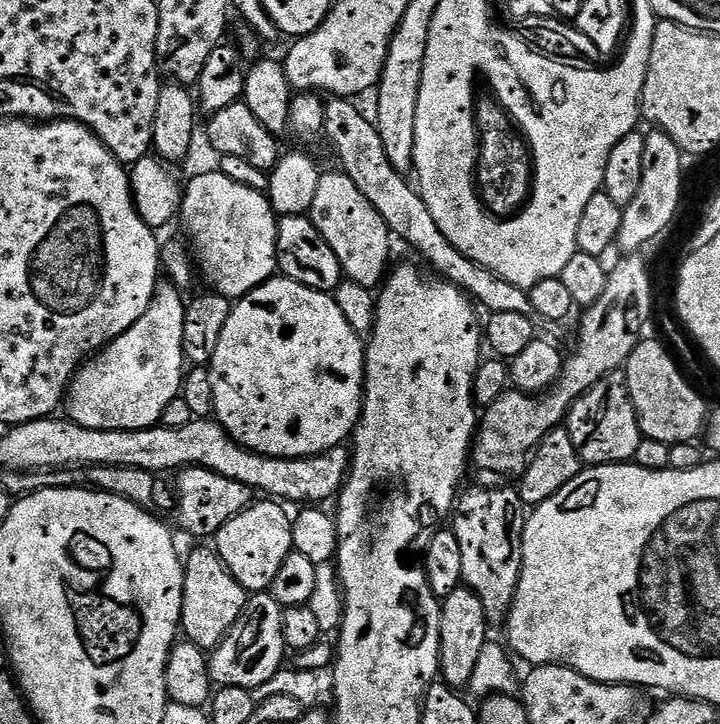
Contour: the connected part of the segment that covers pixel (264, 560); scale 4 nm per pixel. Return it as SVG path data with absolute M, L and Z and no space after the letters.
M268 498L261 501L261 504L259 502L250 504L244 512L230 518L230 522L222 525L214 537L216 555L228 569L229 575L236 579L249 594L271 589L274 574L282 570L282 562L286 562L286 558L294 550L292 547L293 517L284 513L285 505Z

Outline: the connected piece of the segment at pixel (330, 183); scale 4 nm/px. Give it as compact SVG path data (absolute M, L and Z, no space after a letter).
M342 170L325 171L321 175L310 219L318 234L326 238L326 246L334 250L334 258L338 258L340 271L349 281L369 290L379 289L385 283L393 263L394 233L382 214L378 214L378 210L370 206L366 194L362 194L362 190L358 190L358 186L354 186L352 179Z

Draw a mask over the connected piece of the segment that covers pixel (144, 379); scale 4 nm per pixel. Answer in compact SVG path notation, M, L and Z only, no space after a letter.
M146 312L134 326L130 326L117 340L106 345L87 362L80 365L80 371L72 378L66 393L67 419L73 424L81 424L83 428L94 430L122 430L133 432L139 428L151 428L160 424L160 416L170 406L172 400L181 395L181 376L168 374L168 366L164 364L146 364Z

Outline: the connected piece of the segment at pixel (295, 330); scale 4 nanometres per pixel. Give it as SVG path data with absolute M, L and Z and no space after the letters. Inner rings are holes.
M273 278L265 282L265 284L259 284L254 291L249 292L247 296L241 296L232 305L232 313L230 318L226 318L226 326L222 329L222 338L218 338L218 350L214 350L214 358L210 365L210 371L212 371L212 404L216 407L216 413L214 413L215 419L218 421L221 428L228 433L232 439L236 440L241 447L248 449L249 452L256 452L259 456L276 456L279 460L303 460L308 456L319 456L322 452L329 452L331 448L339 448L345 443L344 439L351 437L356 431L357 424L361 423L362 413L364 410L364 368L358 368L356 370L356 352L348 352L348 372L340 372L336 378L332 378L332 382L326 382L324 386L320 386L316 392L314 388L310 390L308 388L308 394L316 400L308 400L310 404L302 404L298 408L298 404L290 404L290 408L284 408L280 406L280 396L282 396L282 390L280 394L276 394L276 386L284 386L284 382L276 384L276 376L292 376L290 368L296 360L296 356L300 354L300 344L304 344L308 340L308 330L316 336L322 336L320 330L324 326L324 310L338 310L339 306L336 305L335 299L329 293L318 292L314 288L307 288L302 286L298 282L289 280L287 278ZM326 394L326 400L320 400L320 396Z

